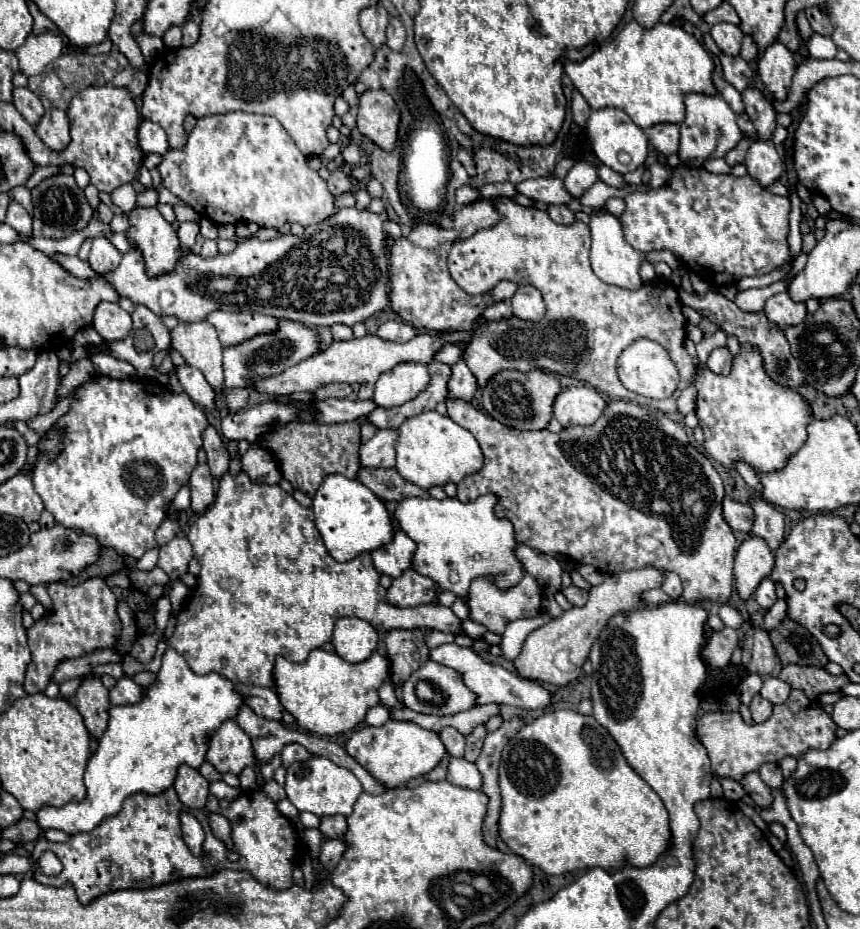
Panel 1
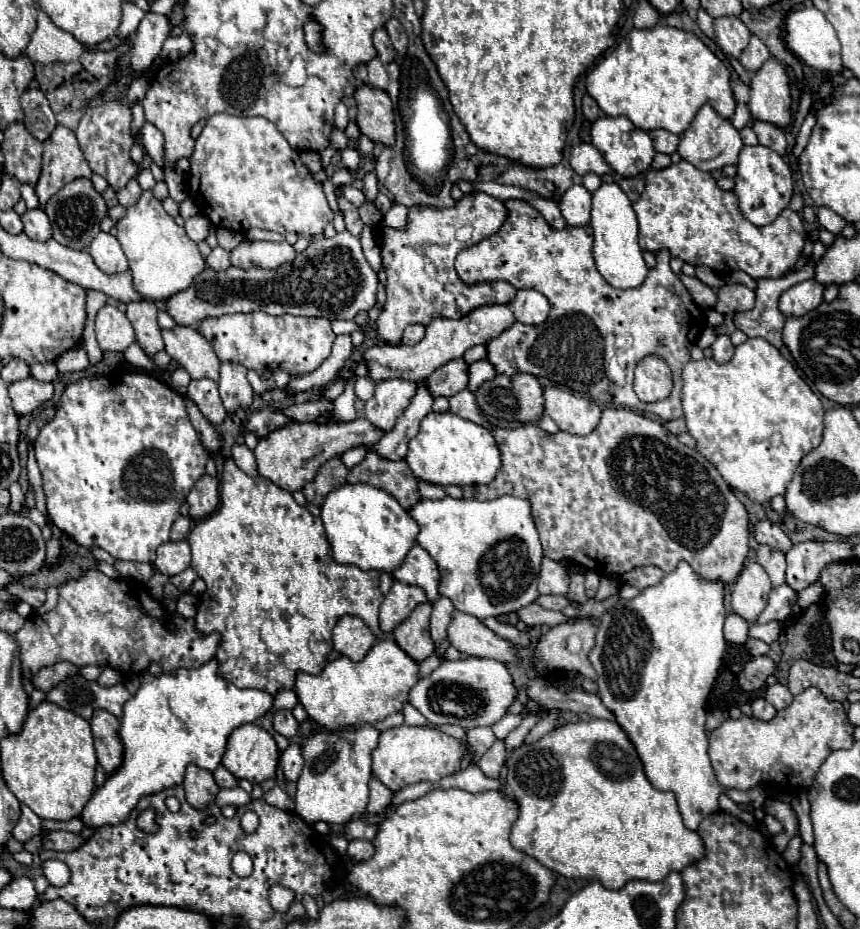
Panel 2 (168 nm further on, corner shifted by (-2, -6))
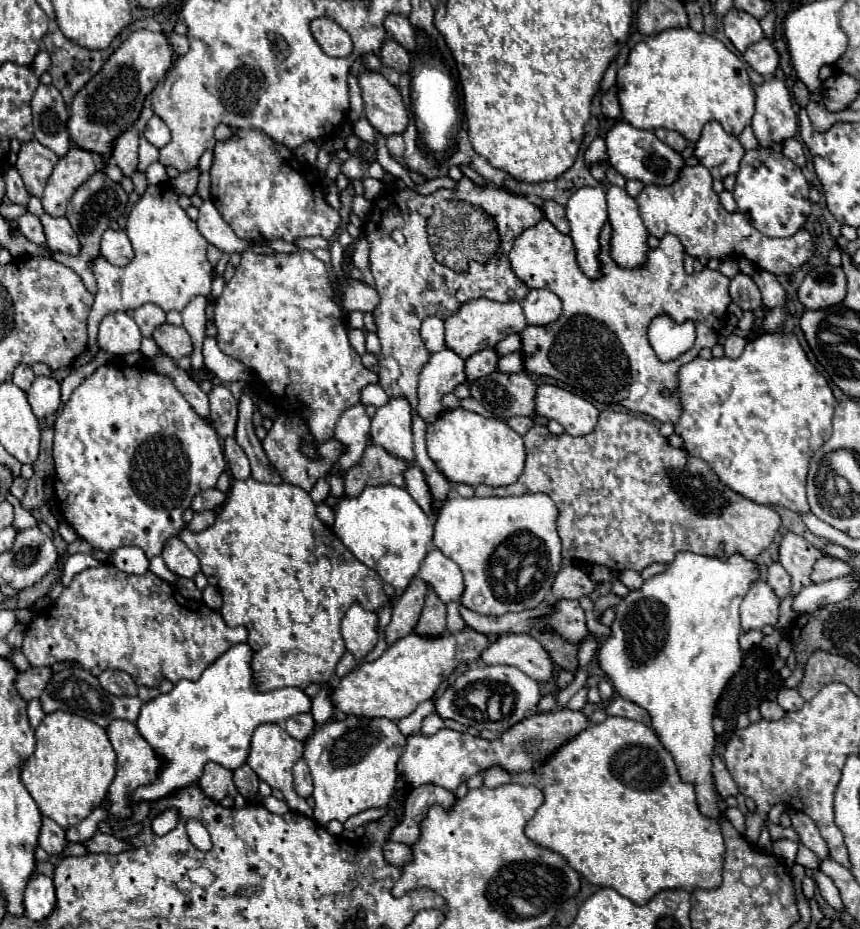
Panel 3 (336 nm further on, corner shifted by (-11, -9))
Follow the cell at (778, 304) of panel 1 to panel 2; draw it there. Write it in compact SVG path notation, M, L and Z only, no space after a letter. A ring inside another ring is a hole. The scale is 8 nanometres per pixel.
M805 280L791 286L779 298L779 310L787 318L801 318L803 314L815 310L823 302L823 286L815 280Z

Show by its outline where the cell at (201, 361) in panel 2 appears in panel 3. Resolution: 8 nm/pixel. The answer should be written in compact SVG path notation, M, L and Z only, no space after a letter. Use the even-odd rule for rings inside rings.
M164 323L154 329L152 339L172 359L180 359L180 357L192 353L192 341L190 341L190 335L184 327Z

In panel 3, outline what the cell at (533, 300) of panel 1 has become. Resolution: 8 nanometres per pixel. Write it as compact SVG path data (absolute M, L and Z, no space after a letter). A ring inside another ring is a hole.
M530 289L522 307L528 325L550 325L562 313L562 301L550 289Z

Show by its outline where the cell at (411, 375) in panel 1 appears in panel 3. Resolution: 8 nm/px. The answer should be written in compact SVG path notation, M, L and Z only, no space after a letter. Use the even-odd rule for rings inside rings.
M390 399L384 407L378 407L372 417L370 439L374 445L384 447L394 457L414 461L412 449L412 409L406 399Z

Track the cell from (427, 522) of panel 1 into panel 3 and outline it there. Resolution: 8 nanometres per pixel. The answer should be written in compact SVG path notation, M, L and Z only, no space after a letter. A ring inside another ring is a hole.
M546 493L448 499L436 517L432 543L458 563L464 573L466 591L460 603L482 615L504 615L538 607L552 589L562 565L556 519L558 507Z

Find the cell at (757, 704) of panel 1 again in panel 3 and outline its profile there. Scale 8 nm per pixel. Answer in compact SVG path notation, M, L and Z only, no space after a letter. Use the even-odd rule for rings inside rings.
M762 701L760 713L762 713L764 719L772 719L774 721L774 719L782 719L786 711L776 701Z

